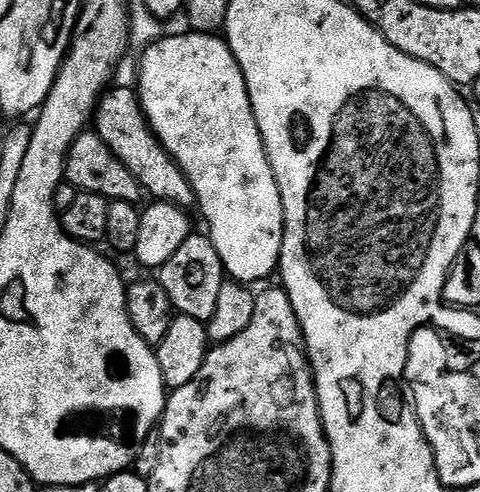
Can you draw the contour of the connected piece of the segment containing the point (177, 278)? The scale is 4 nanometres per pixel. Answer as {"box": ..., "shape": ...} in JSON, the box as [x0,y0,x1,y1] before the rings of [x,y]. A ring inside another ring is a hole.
{"box":[157,232,225,324],"shape":[[[192,232],[185,244],[181,244],[181,248],[169,256],[166,264],[157,271],[157,280],[165,292],[169,292],[169,300],[178,313],[193,316],[206,324],[213,312],[217,312],[217,295],[223,287],[225,271],[221,256],[217,256],[217,248],[211,243],[210,237],[200,234]]]}

